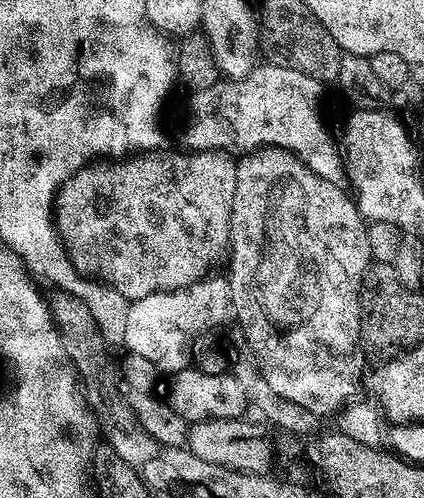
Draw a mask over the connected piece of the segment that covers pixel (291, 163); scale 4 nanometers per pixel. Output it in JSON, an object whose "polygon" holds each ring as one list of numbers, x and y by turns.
{"polygon":[[266,148,237,159,236,168,236,196,232,196,232,216,230,217,230,240,228,255,230,254,230,308,237,325,242,326,244,336,251,346,255,359,261,365,261,374,269,387,294,404,307,409,308,412,323,416,345,411,359,397,358,389,362,386,362,369,368,365,368,359,360,348,362,341,362,309,358,297,362,291,364,272,372,264,370,245,368,244,368,222,363,218,353,197,345,189,341,190,337,181,322,178,316,172,299,162,295,155,283,152,277,148]]}

